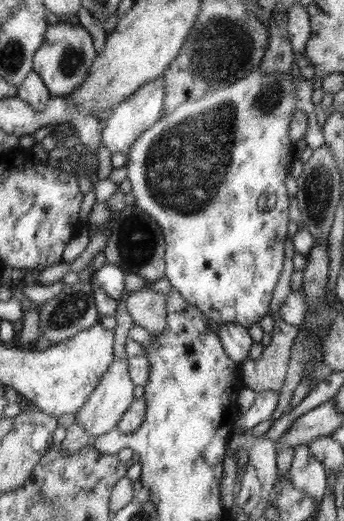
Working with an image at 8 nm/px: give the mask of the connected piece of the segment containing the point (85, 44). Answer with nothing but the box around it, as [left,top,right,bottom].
[33,20,98,96]

